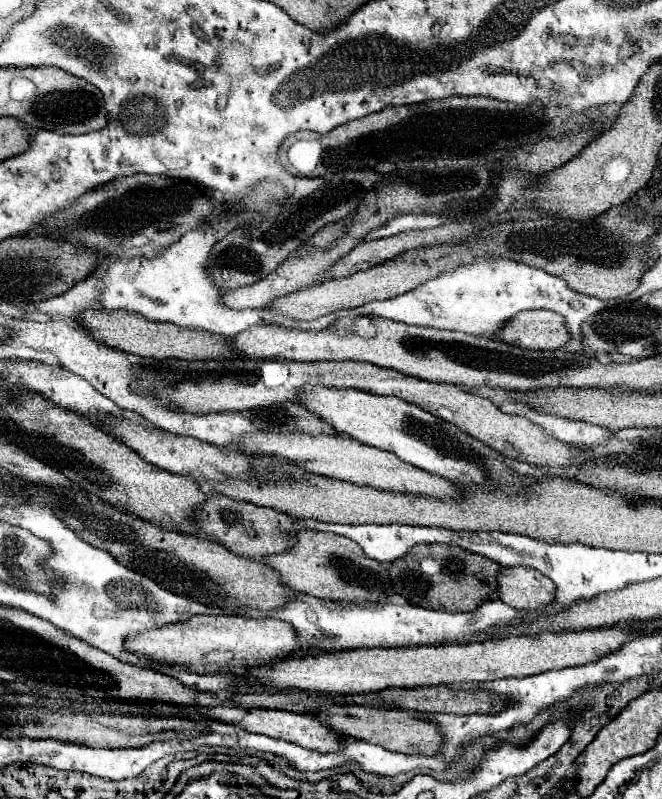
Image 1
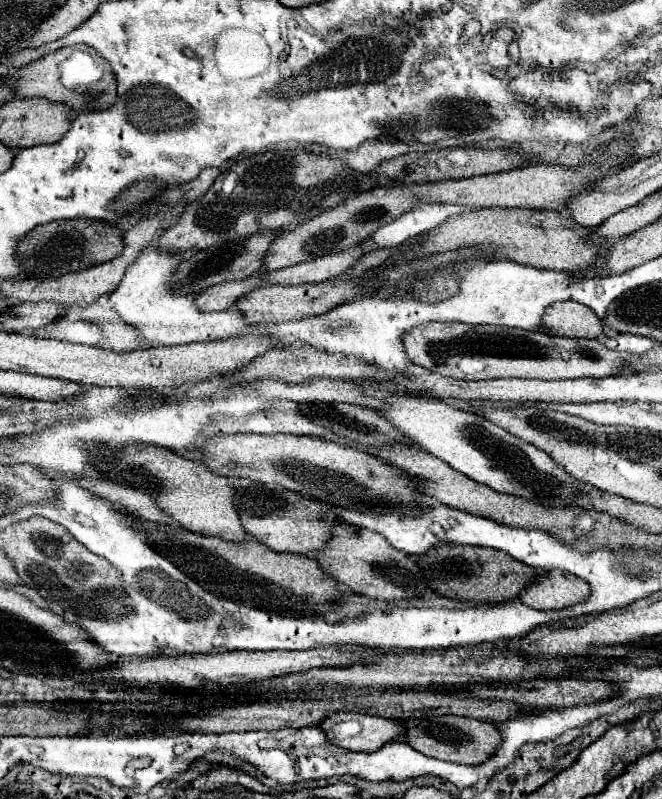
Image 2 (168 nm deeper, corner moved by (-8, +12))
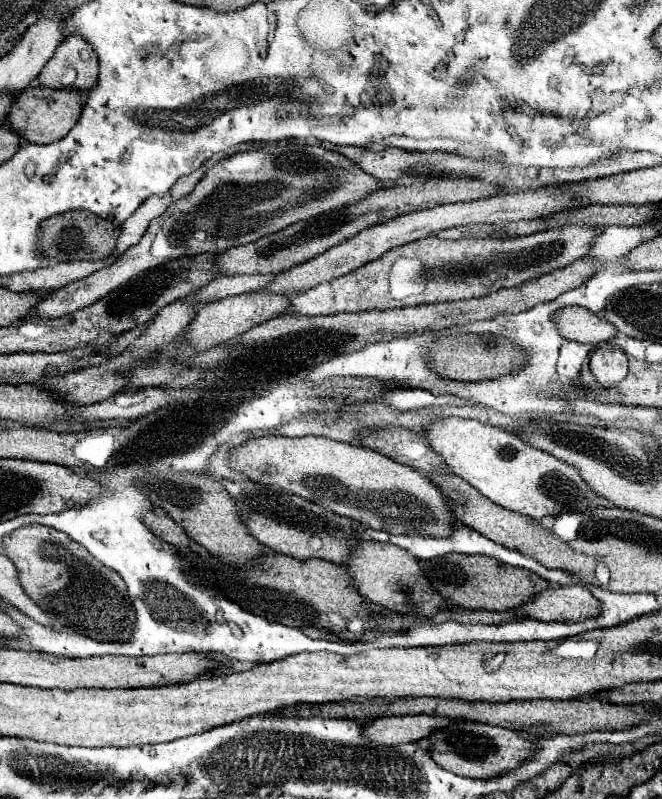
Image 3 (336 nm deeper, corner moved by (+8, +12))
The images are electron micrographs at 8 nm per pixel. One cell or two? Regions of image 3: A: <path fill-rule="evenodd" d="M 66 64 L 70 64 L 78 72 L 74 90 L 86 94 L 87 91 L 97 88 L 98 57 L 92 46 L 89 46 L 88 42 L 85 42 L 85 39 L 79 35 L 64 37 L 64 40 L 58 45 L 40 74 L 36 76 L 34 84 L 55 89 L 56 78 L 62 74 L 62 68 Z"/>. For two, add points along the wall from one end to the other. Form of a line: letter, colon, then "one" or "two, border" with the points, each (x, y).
A: one

